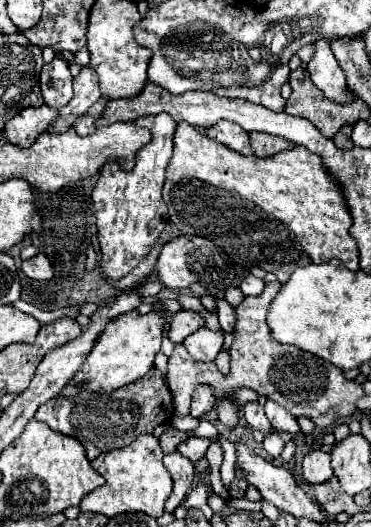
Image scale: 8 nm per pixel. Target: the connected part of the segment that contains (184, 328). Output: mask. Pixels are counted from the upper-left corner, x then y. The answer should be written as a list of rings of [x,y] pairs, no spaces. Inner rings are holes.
[[[179,310],[171,316],[171,324],[169,324],[169,340],[173,344],[183,342],[189,334],[193,334],[195,330],[203,328],[203,318],[197,312],[187,312],[187,310]]]

